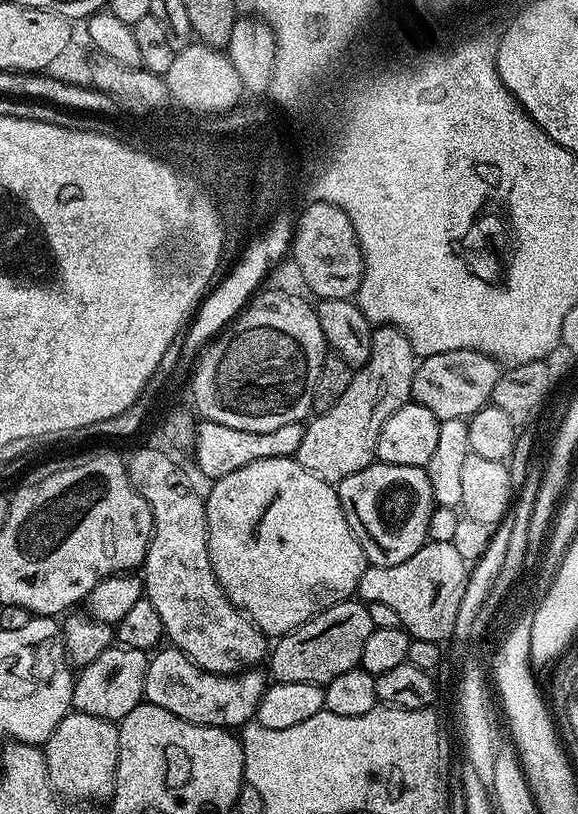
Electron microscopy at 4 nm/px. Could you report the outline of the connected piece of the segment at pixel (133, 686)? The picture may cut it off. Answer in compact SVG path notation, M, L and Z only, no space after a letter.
M107 648L98 654L98 658L94 658L94 662L79 669L72 686L72 708L82 714L94 714L94 718L106 718L113 722L123 720L130 710L134 710L134 706L144 700L149 659L149 653L142 648Z

